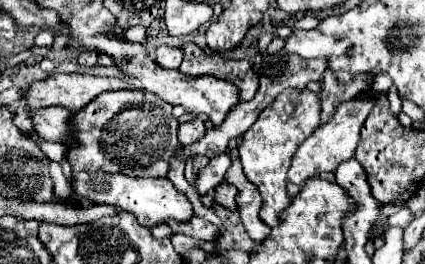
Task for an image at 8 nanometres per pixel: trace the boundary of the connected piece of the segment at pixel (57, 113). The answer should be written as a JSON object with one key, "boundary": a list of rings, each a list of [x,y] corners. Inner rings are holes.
{"boundary":[[[54,106],[54,108],[40,108],[36,112],[26,108],[26,112],[30,114],[32,126],[40,134],[40,138],[50,142],[64,142],[64,144],[68,142],[70,110],[64,110],[62,106]]]}

